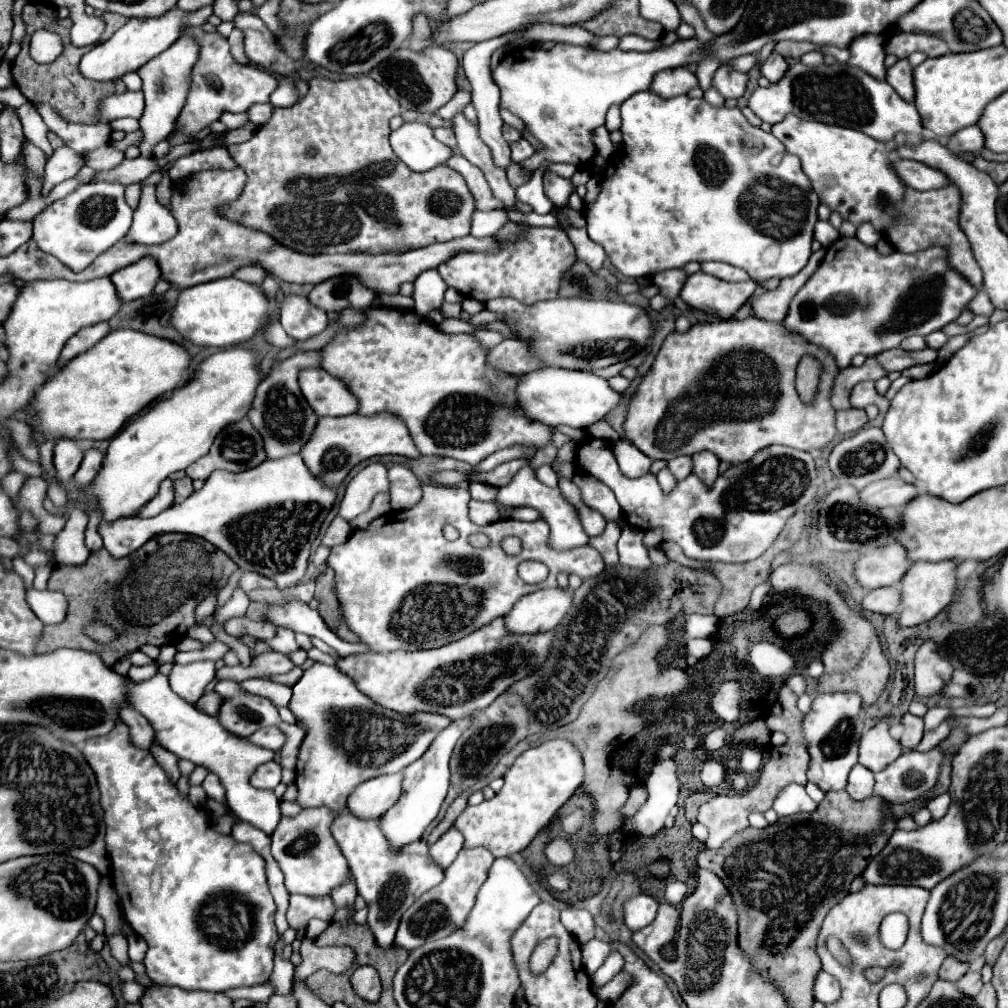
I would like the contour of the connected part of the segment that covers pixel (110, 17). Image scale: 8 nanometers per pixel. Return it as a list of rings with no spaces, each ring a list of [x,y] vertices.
[[[104,14],[104,20],[106,20],[106,30],[104,30],[104,34],[102,34],[102,38],[100,38],[100,42],[104,42],[104,40],[108,40],[126,20],[124,20],[124,16],[120,16],[120,14]]]

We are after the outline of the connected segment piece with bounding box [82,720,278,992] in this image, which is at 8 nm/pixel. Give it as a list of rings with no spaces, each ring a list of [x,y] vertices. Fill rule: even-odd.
[[[122,720],[110,734],[88,740],[82,754],[94,770],[100,788],[100,806],[106,824],[104,840],[112,862],[112,882],[120,896],[124,918],[132,930],[148,942],[144,958],[148,976],[156,984],[206,992],[266,984],[274,966],[278,932],[274,926],[276,906],[266,884],[262,856],[256,854],[250,844],[240,844],[232,836],[216,834],[206,810],[192,806],[188,798],[180,796],[178,788],[170,784],[154,756],[130,742],[128,726]],[[200,920],[250,920],[250,926],[242,934],[216,940],[206,934]]]

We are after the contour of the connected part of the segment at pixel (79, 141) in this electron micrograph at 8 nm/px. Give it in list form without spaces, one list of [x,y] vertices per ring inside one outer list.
[[[34,104],[38,114],[42,116],[42,120],[46,122],[46,126],[58,134],[64,142],[72,140],[72,150],[78,154],[86,154],[102,144],[108,142],[110,136],[110,124],[70,124],[66,120],[62,120],[52,108],[48,108],[48,104]]]

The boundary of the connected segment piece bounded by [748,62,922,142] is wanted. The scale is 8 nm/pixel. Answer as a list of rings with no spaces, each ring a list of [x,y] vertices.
[[[802,62],[790,64],[780,82],[766,88],[756,88],[748,100],[748,106],[756,112],[756,116],[770,124],[784,120],[786,114],[796,114],[804,120],[848,126],[882,142],[892,140],[896,132],[922,132],[920,114],[914,104],[900,100],[900,96],[896,96],[896,92],[892,92],[892,86],[884,80],[876,80],[856,66],[838,62],[830,66],[806,66]]]

